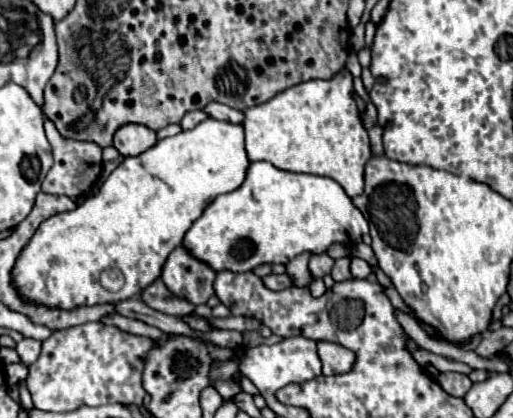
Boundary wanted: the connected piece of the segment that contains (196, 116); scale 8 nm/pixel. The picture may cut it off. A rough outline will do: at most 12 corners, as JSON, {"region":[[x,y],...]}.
{"region":[[192,110],[182,118],[182,130],[190,130],[206,120],[204,110]]}

